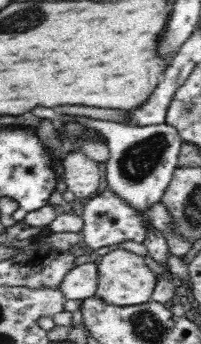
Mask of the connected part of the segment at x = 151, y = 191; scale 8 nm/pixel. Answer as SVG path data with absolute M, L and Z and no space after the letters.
M39 107L32 112L40 119L49 119L55 129L61 126L78 123L86 129L96 129L103 133L108 143L108 161L106 161L106 183L108 190L116 194L124 203L144 215L159 203L170 186L174 171L177 168L178 155L182 140L172 127L164 124L126 126L112 121L98 121L84 116L73 116L57 108Z

